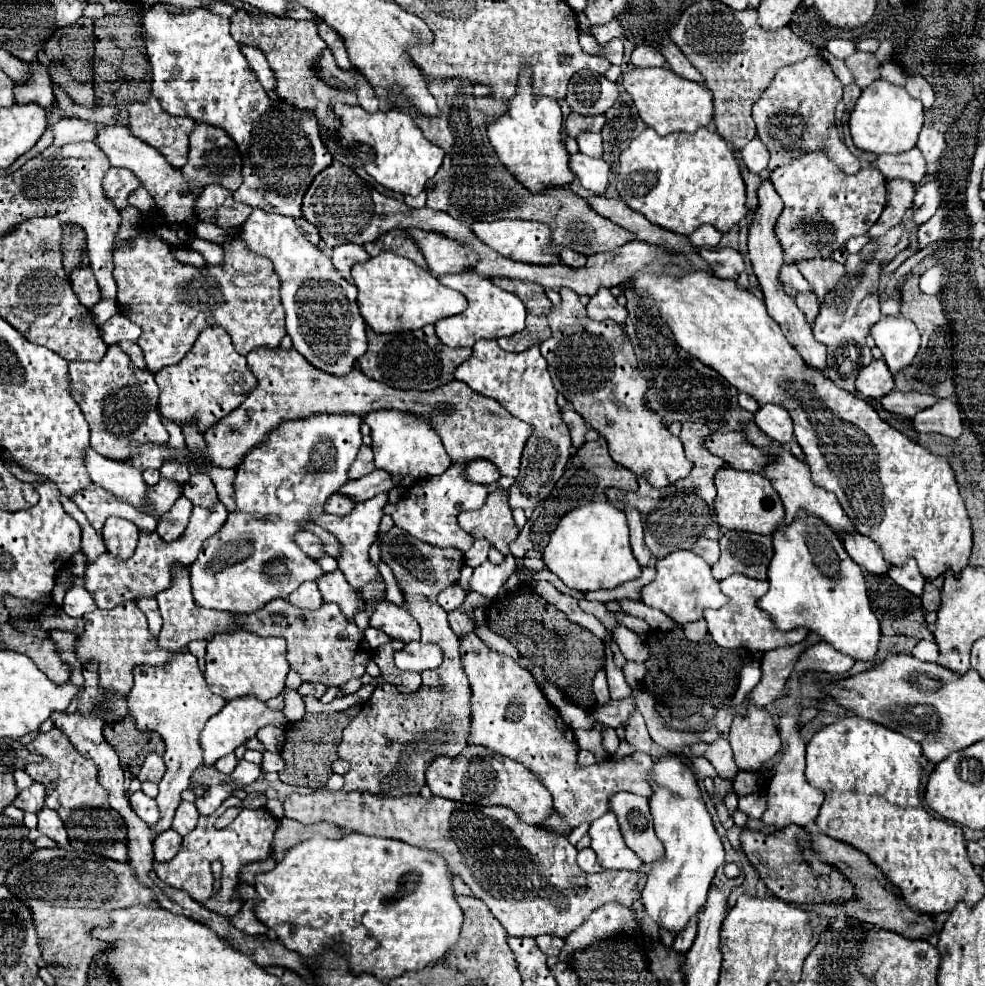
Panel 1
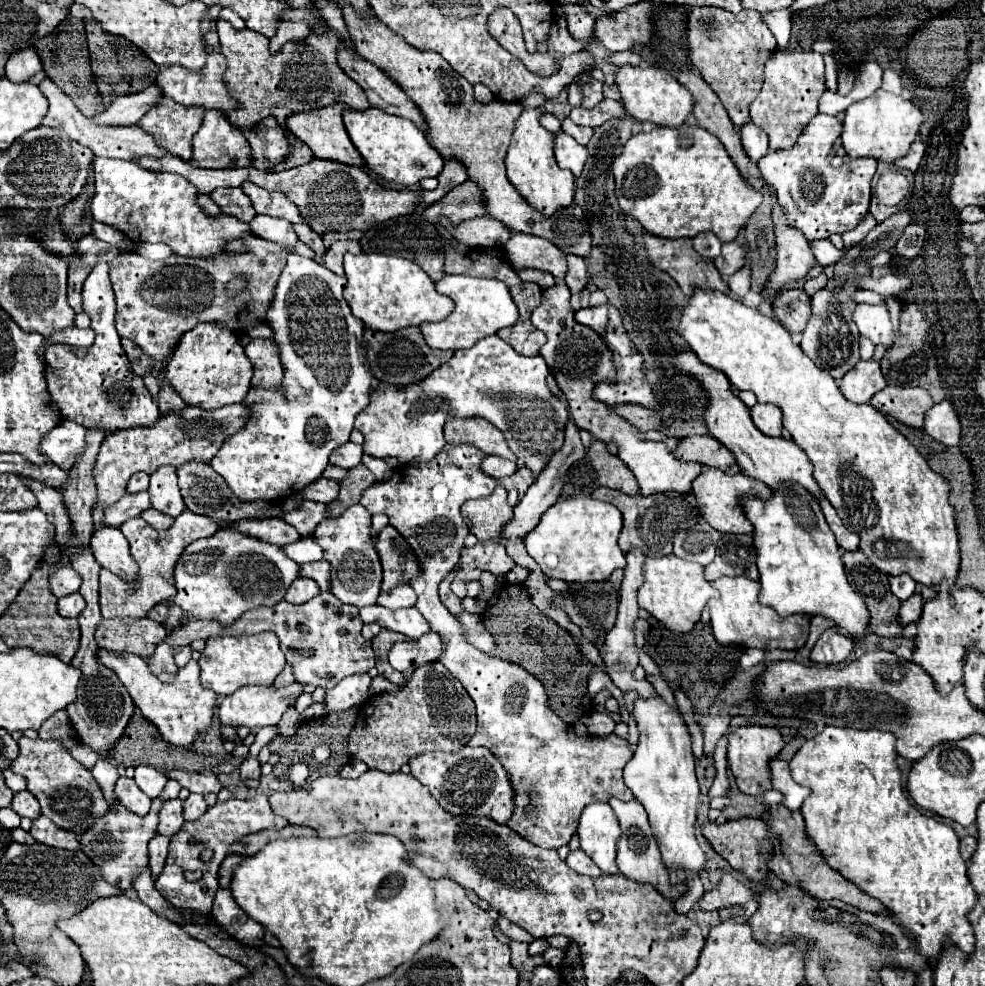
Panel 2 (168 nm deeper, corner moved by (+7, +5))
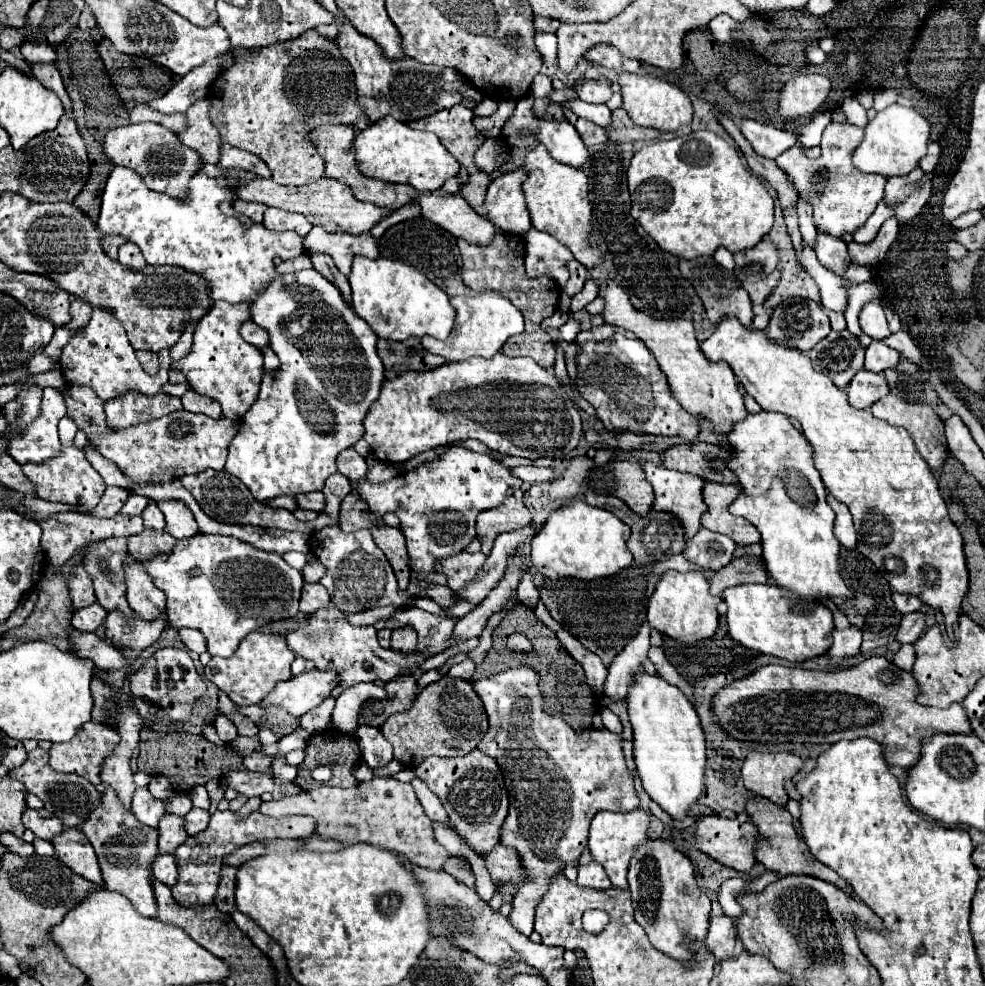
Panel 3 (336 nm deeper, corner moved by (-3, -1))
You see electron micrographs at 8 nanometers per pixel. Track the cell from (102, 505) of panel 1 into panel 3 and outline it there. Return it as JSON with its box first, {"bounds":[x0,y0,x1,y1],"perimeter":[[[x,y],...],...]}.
{"bounds":[65,386,237,482],"perimeter":[[[71,386],[65,388],[65,404],[67,416],[83,430],[91,444],[97,446],[105,458],[113,460],[125,476],[133,482],[169,482],[175,478],[183,478],[187,474],[197,474],[207,468],[221,470],[227,460],[227,448],[237,434],[237,424],[229,418],[213,420],[205,414],[193,414],[187,410],[171,412],[163,418],[155,418],[149,422],[139,422],[121,430],[109,428],[103,400],[97,396],[93,388]]]}

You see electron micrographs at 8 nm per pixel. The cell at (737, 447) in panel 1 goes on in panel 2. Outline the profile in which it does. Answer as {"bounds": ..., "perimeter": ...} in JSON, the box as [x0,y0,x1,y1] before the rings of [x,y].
{"bounds":[675,434,739,474],"perimeter":[[[709,434],[681,438],[679,446],[675,448],[675,456],[679,460],[695,460],[695,462],[719,468],[727,474],[739,472],[739,464],[735,460],[735,454]]]}

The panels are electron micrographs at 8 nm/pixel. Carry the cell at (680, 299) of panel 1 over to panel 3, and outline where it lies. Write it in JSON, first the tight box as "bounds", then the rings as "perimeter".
{"bounds":[701,318,967,640],"perimeter":[[[727,318],[719,322],[715,326],[713,336],[701,344],[701,350],[713,362],[727,362],[735,372],[737,380],[745,386],[747,394],[751,394],[763,410],[783,412],[799,420],[805,438],[815,448],[815,468],[819,470],[823,484],[853,514],[853,522],[857,528],[857,550],[875,564],[875,568],[889,582],[891,590],[899,594],[913,594],[923,604],[931,606],[933,610],[939,610],[945,616],[949,640],[955,640],[951,626],[959,618],[961,602],[967,592],[963,538],[957,526],[951,522],[937,480],[929,472],[927,462],[917,452],[909,432],[905,428],[889,426],[885,420],[875,418],[871,410],[851,408],[847,402],[847,394],[835,384],[831,384],[829,376],[815,372],[807,354],[773,344],[771,340],[767,340],[765,330],[743,328],[737,318]]]}

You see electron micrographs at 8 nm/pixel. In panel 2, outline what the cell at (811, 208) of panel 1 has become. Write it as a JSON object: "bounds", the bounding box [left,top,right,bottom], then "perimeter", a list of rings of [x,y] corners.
{"bounds":[757,114,877,242],"perimeter":[[[817,114],[803,130],[799,140],[789,150],[769,150],[757,166],[763,174],[765,182],[775,190],[775,196],[779,200],[779,206],[785,212],[789,228],[801,230],[803,236],[813,242],[821,238],[829,238],[831,234],[843,234],[853,230],[869,212],[869,200],[871,200],[871,178],[877,170],[875,158],[845,158],[845,164],[835,168],[831,166],[831,148],[835,138],[841,134],[841,122],[835,116]]]}

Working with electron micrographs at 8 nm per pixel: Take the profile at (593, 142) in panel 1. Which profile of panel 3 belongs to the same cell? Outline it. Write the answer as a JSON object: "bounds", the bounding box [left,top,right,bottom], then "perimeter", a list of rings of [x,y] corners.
{"bounds":[561,106,607,146],"perimeter":[[[561,106],[561,110],[563,110],[563,114],[565,114],[565,118],[577,128],[577,132],[579,132],[579,136],[581,136],[581,140],[587,144],[587,146],[593,146],[593,144],[603,144],[603,142],[607,142],[607,134],[605,134],[605,128],[601,128],[601,126],[597,126],[597,124],[593,124],[593,122],[589,122],[589,120],[583,120],[583,118],[579,118],[577,114],[573,114],[569,108],[565,108],[565,106]]]}

